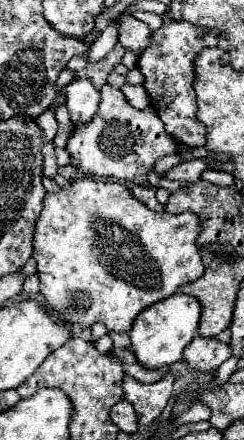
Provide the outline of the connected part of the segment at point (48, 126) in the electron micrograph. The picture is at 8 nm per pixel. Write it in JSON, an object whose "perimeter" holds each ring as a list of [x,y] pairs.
{"perimeter":[[[52,105],[42,117],[36,119],[36,123],[38,123],[38,125],[42,127],[42,131],[44,131],[44,141],[46,141],[46,143],[52,141],[54,135],[56,135],[56,131],[58,131],[58,123],[56,123],[56,119],[54,119],[54,113],[56,113],[56,105]]]}

